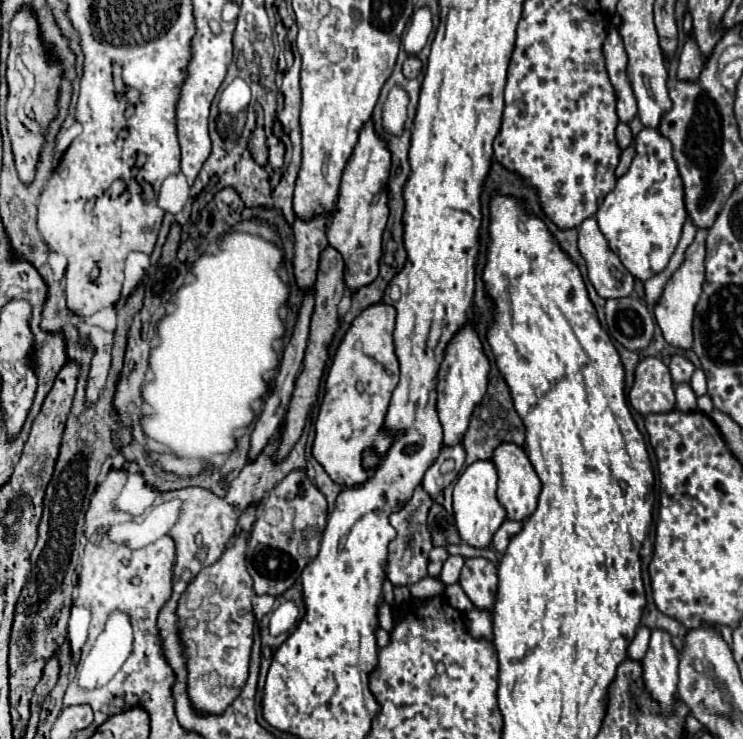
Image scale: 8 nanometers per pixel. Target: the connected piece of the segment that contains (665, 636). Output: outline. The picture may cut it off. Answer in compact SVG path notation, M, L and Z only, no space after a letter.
M653 630L649 650L643 658L643 678L651 698L659 702L665 716L675 704L677 664L679 652L671 642L671 634L665 630Z

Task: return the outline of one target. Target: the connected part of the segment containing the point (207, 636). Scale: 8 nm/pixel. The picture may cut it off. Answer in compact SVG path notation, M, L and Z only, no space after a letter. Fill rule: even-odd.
M245 540L223 552L223 558L203 568L179 600L179 630L187 656L189 698L201 712L223 712L247 682L253 646L253 580L245 568Z

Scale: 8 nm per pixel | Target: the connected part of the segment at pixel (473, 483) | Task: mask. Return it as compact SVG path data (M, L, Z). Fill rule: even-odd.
M477 460L457 478L453 488L453 512L459 536L473 548L489 548L493 534L499 530L503 520L507 518L505 508L499 504L495 496L497 488L497 472L491 460Z

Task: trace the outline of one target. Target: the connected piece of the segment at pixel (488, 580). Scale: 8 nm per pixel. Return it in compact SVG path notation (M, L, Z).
M465 558L459 584L477 608L493 608L497 590L497 568L493 562L487 558Z

